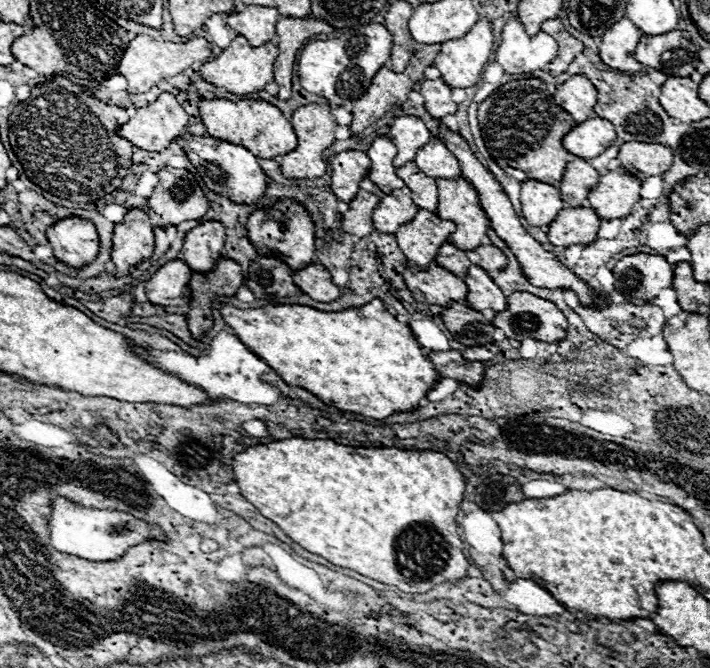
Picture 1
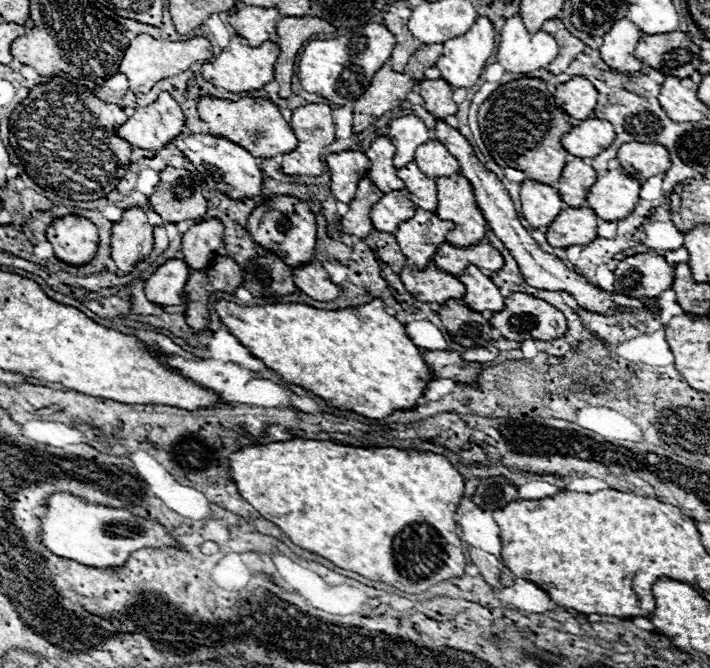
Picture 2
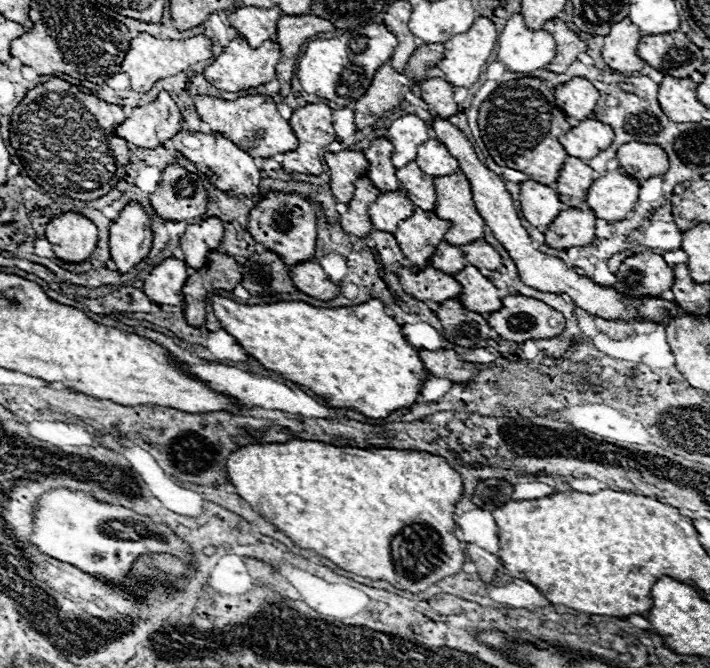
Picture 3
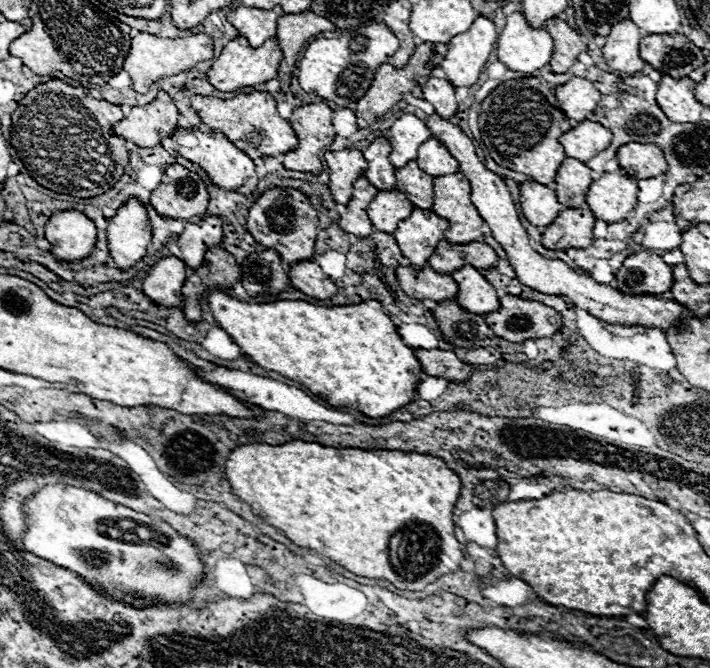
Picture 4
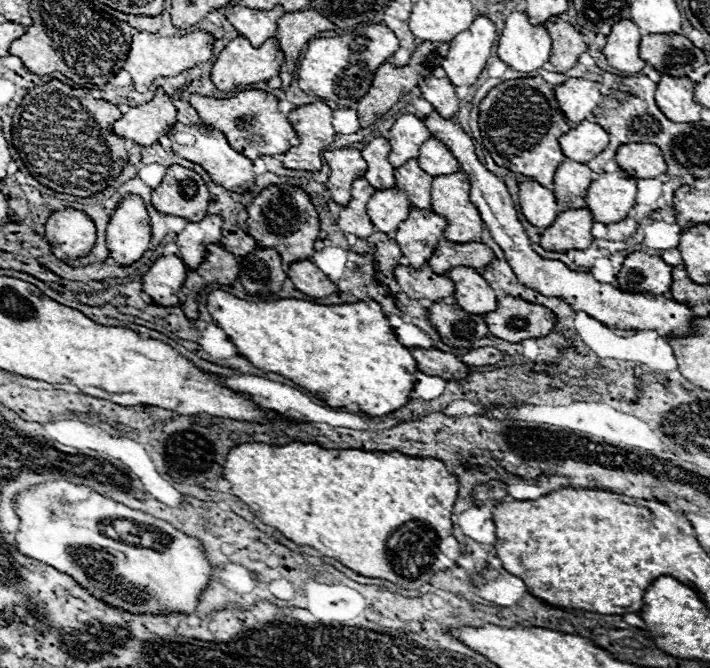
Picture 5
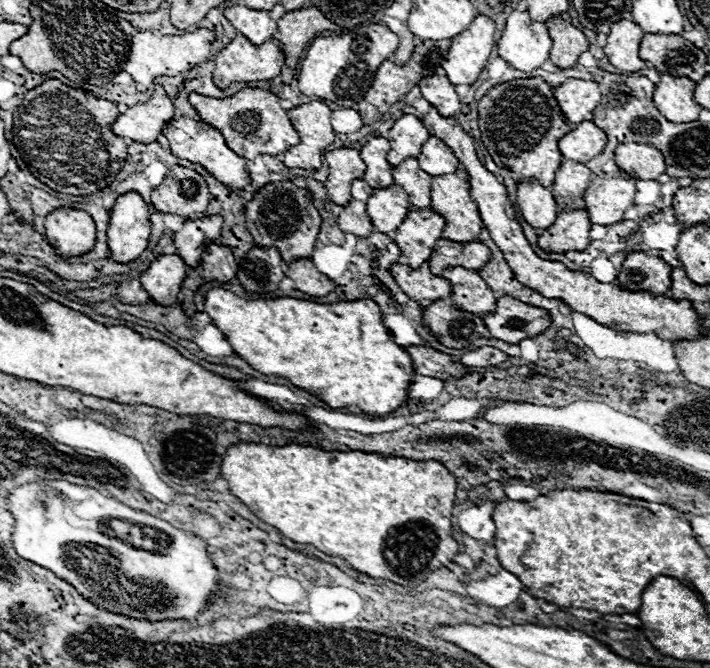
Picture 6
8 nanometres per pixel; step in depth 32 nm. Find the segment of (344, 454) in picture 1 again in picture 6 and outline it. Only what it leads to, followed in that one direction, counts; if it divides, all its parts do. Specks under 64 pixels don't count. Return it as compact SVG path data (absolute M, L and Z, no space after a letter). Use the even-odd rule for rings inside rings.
M236 444L228 448L224 464L220 464L220 476L228 482L232 494L260 520L272 524L294 542L312 544L326 554L344 558L372 578L386 578L404 588L418 586L430 572L448 566L458 554L450 522L456 478L436 460L418 462L366 452L324 452L298 444L284 448Z

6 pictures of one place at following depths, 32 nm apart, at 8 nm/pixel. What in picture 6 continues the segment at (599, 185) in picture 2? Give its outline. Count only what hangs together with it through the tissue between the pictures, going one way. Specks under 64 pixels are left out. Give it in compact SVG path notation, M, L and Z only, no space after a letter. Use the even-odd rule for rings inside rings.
M622 170L594 178L584 194L590 220L602 226L622 222L626 208L634 204L634 194L636 180Z

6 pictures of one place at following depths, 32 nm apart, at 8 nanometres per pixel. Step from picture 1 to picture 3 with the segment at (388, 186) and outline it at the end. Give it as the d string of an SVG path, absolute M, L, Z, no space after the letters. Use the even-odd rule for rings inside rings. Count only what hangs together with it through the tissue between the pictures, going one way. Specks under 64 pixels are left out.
M376 138L370 144L370 148L364 150L364 156L368 160L366 178L382 192L400 188L400 182L396 178L396 168L392 166L392 160L390 160L392 152L394 152L394 146L386 138Z

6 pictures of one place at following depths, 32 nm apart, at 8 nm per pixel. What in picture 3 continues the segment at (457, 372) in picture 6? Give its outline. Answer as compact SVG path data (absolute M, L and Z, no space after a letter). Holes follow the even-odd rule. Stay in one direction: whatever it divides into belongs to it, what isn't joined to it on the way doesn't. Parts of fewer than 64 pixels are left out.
M418 350L418 356L424 362L424 368L430 372L430 376L436 378L468 382L476 372L476 364L462 362L454 350Z

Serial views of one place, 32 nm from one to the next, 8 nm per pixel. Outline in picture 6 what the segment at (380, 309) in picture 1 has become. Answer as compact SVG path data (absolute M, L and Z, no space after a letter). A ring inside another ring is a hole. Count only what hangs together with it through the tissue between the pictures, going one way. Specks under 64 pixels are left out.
M212 288L204 294L204 310L226 336L234 352L254 370L266 376L282 376L294 386L320 396L332 408L358 406L366 414L384 416L400 408L408 398L406 388L410 386L410 376L414 374L412 360L402 346L392 342L390 332L382 324L380 306L372 300L334 304L316 304L298 298L246 300L230 290Z

